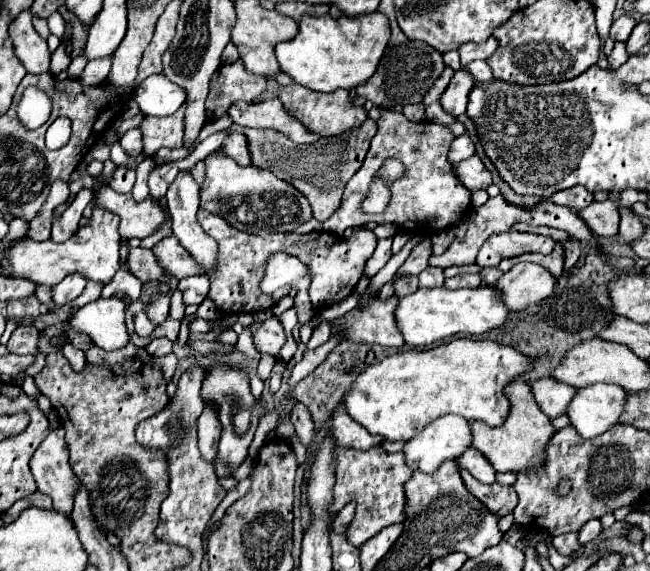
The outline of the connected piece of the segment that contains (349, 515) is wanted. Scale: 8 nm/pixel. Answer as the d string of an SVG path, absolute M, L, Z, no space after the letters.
M349 503L337 517L335 517L335 521L333 521L333 527L335 527L335 533L341 533L341 535L345 535L345 531L347 531L347 525L349 525L349 521L353 519L353 511L355 511L355 503Z

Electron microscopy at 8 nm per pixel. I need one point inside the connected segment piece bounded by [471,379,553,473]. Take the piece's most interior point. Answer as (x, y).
(519, 443)

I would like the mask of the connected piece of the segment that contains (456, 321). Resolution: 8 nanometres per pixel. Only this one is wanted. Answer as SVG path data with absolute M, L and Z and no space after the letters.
M445 287L417 289L411 295L399 299L395 307L395 323L401 331L405 343L409 345L431 345L435 341L447 339L451 335L481 335L493 327L501 327L509 315L509 309L499 299L499 293L493 287L477 289L457 289L449 291Z

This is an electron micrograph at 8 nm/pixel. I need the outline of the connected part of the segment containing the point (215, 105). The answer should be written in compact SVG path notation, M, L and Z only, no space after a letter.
M241 59L231 65L221 65L211 79L211 91L207 97L207 121L215 121L227 115L227 109L235 101L255 101L265 91L267 79L263 75L249 73Z

